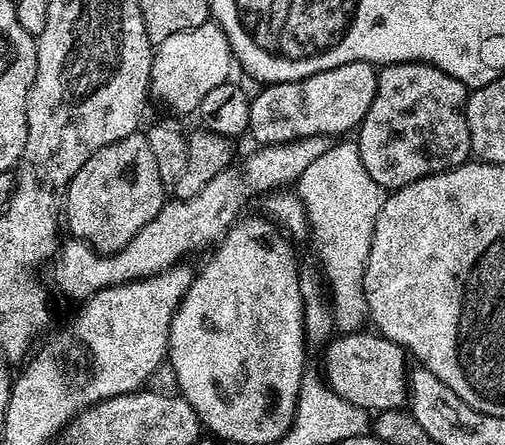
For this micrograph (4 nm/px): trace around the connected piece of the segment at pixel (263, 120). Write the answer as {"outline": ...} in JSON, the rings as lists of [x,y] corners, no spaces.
{"outline":[[[350,62],[322,70],[313,76],[305,76],[301,80],[273,82],[260,90],[263,91],[251,98],[247,125],[250,137],[255,137],[260,147],[285,144],[309,136],[347,136],[350,130],[352,133],[363,123],[365,112],[369,112],[369,104],[373,104],[373,96],[377,92],[377,70],[369,62]]]}

